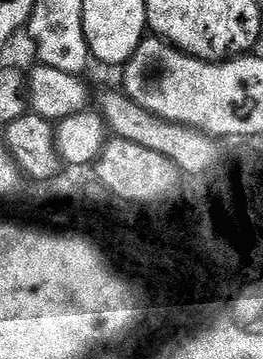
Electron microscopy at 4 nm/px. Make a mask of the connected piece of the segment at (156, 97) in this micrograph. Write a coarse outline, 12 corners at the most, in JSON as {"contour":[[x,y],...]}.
{"contour":[[147,36],[121,90],[207,135],[239,106],[227,60]]}

